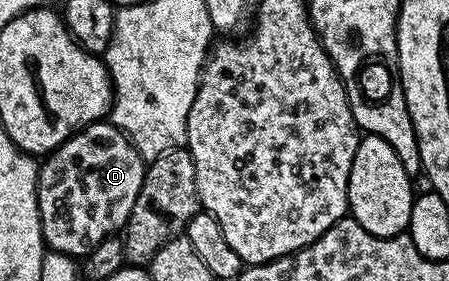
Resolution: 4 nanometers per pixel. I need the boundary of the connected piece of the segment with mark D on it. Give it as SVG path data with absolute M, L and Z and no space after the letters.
M95 123L73 133L59 149L48 154L38 171L38 210L43 242L55 253L82 259L104 239L125 230L136 195L140 195L140 183L144 183L146 166L147 162L142 160L136 147L115 125Z

